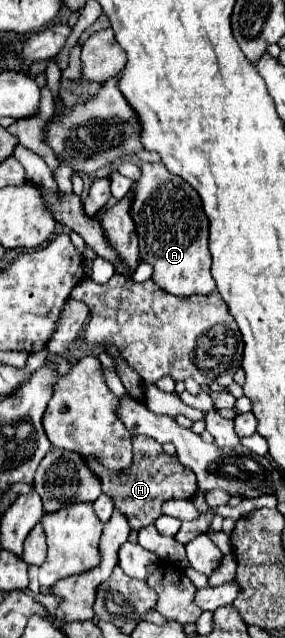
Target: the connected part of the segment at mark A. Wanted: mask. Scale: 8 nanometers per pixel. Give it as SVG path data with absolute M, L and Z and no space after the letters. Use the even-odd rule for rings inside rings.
M141 162L139 168L143 174L135 184L135 202L131 208L139 234L139 258L155 268L153 280L169 294L191 296L213 292L215 280L209 272L211 254L207 250L209 222L199 194L163 164Z

